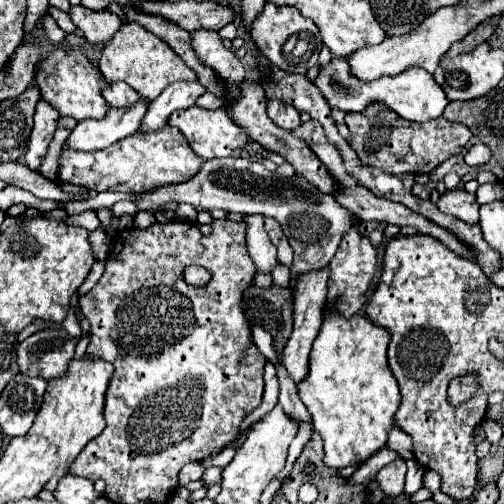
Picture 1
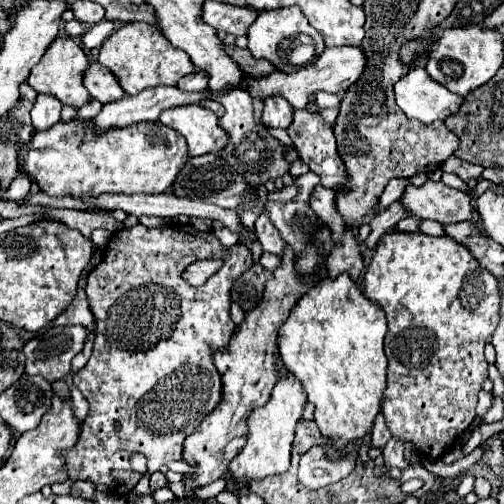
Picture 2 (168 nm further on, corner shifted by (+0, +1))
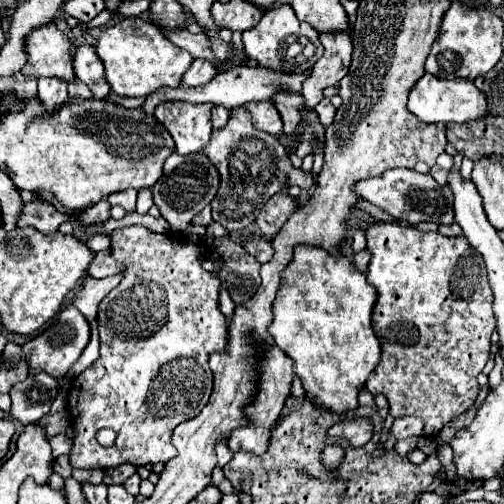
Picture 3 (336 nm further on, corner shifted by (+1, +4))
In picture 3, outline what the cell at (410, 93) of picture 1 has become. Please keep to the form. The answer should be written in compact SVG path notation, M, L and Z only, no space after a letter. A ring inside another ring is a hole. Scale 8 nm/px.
M424 73L416 87L412 87L412 93L408 93L408 111L414 113L424 123L466 123L472 119L480 119L486 111L486 97L484 93L476 91L472 81L460 79L460 81L446 81L436 79L434 75Z

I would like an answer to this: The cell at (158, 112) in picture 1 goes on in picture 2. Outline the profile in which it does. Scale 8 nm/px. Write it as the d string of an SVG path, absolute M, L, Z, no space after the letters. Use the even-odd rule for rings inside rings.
M195 70L195 72L191 72L189 76L183 76L183 78L179 80L177 88L185 90L185 92L201 92L201 90L207 88L207 80L209 80L207 72Z

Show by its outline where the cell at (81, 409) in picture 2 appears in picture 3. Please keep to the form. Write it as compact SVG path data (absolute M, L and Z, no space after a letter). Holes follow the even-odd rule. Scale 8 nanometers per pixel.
M63 434L56 435L51 438L50 444L52 447L52 454L54 455L54 458L65 454L70 454L70 451L73 447L73 443L69 442L67 436Z

